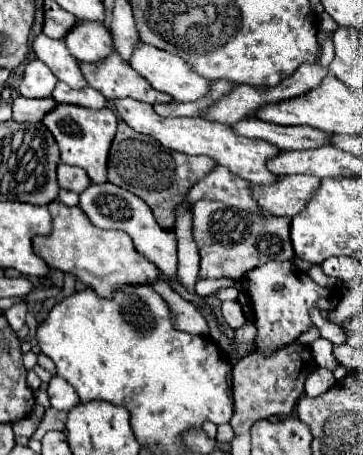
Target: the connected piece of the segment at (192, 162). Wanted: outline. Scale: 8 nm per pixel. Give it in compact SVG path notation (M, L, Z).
M126 122L118 124L114 144L108 158L108 180L136 196L140 196L152 210L156 222L164 230L172 230L176 224L176 210L180 204L188 202L190 188L200 182L216 166L214 160L206 156L188 156L162 148L154 138L134 132Z

